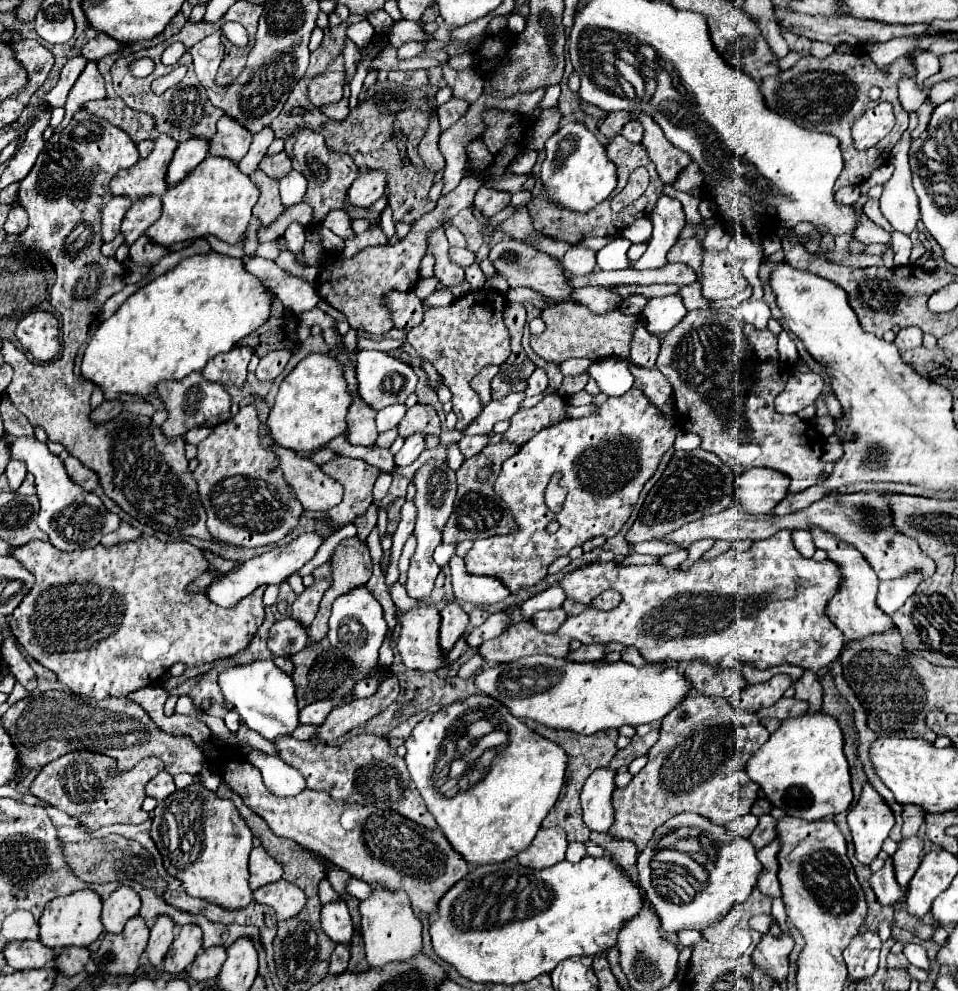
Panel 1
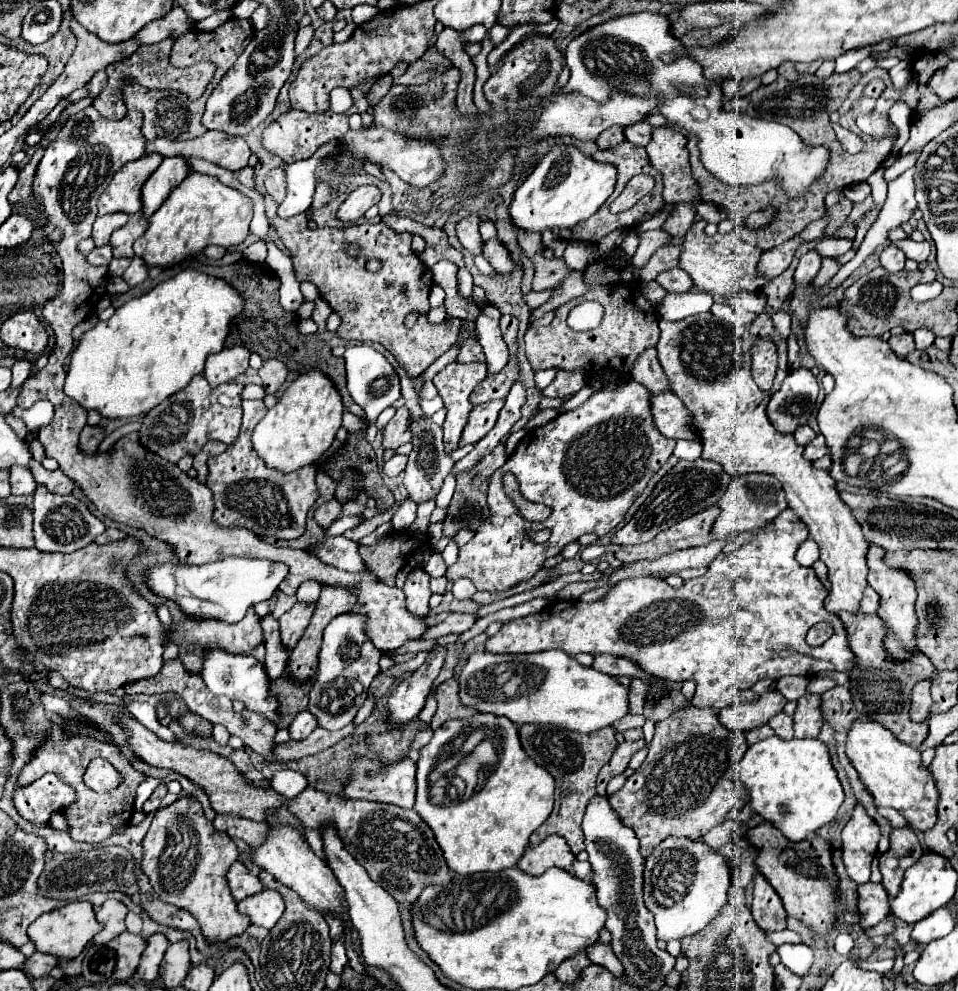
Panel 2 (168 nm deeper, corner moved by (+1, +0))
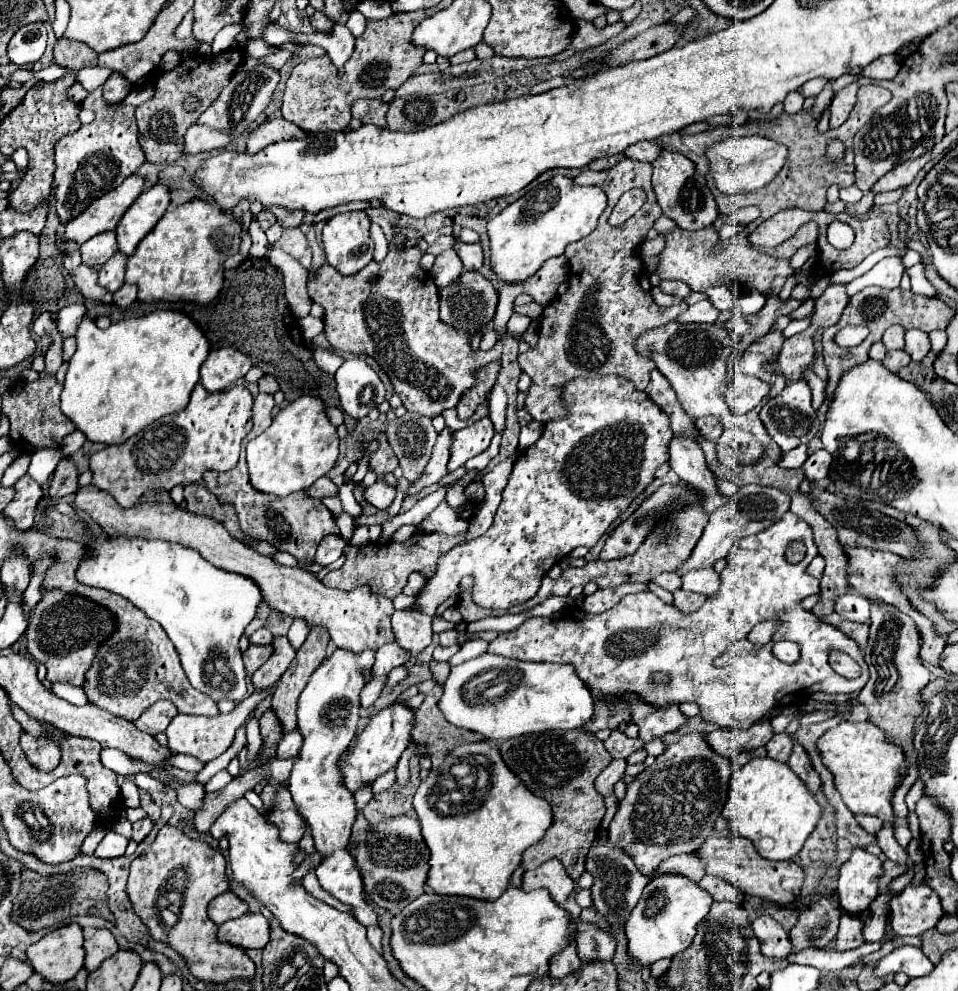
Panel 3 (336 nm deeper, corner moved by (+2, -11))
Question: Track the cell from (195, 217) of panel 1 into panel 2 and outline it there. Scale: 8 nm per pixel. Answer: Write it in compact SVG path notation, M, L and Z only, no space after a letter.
M192 172L180 186L176 186L160 210L148 218L150 226L146 234L134 242L134 252L152 268L184 262L208 246L210 238L216 238L216 246L238 246L250 234L248 226L252 220L252 206L254 204L246 194L222 184L216 176Z

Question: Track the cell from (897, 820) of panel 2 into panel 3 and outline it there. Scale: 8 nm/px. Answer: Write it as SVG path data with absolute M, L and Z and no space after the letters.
M855 815L855 819L857 819L857 823L865 829L865 831L869 831L869 833L875 833L875 829L879 829L881 827L881 819L877 819L877 817L873 817L873 815Z

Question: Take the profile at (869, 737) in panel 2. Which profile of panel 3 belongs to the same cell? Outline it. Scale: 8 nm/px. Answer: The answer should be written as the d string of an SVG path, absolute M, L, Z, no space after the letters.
M839 723L819 737L817 751L823 765L831 771L835 789L841 793L841 799L851 813L869 813L883 821L895 823L891 797L897 789L899 767L903 765L905 757L897 745L885 741L885 735L879 727L873 723Z

